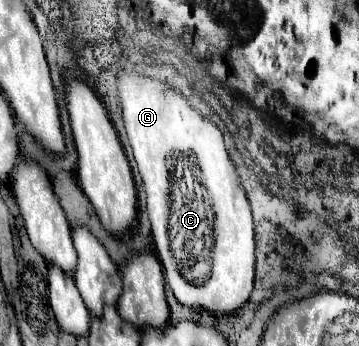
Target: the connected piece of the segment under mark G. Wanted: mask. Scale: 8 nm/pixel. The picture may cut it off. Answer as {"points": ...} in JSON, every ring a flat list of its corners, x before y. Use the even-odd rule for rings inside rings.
{"points":[[120,72,120,82,118,82,118,92,120,92,120,100,122,100,122,110,124,110,124,126,126,126,126,132,128,132,128,140,130,140,130,146,132,146,132,152,134,152,134,160,136,160,136,164,138,164,138,170,140,170,140,176,142,176,142,182,144,182,144,190,146,190,146,198,148,198,148,216,150,216,150,222,152,222,152,236,154,236,154,242,156,242,156,250,158,250,158,258,160,258,160,264,162,264,162,268,164,268,164,276,166,276,166,280,168,280,168,284,170,284,170,288,172,288,172,292,174,292,174,296,176,296,176,300,180,302,180,304,184,304,184,306,188,306,188,308,192,308,192,310,204,310,204,312,210,312,212,316,216,316,216,318,220,318,220,316,226,316,226,314,238,314,240,312,240,308,250,300,250,294,252,294,252,286,254,286,254,264,256,264,256,256,254,256,254,224,252,224,252,212,250,212,250,206,248,206,248,198,246,198,246,194,244,194,244,188,240,186,240,182,238,182,238,176,236,176,236,168,234,168,234,164,232,164,232,160,228,158,228,152,226,152,226,146,224,146,224,140,222,140,222,132,210,122,210,120,206,120,206,118,202,118,188,102,186,102,186,98,182,96,182,94,178,94,174,88,170,88,170,86,166,86,166,84,162,84,162,82,158,82,158,80,148,80,146,76,142,76,142,74,136,74,136,72],[178,158,194,158,194,164,200,168,200,172,198,172,198,182,206,188,206,192,208,192,208,204,210,204,210,208,212,208,212,214,214,214,214,222,212,222,212,238,214,238,214,244,212,244,212,254,210,254,210,276,208,276,208,280,204,280,202,284,190,284,184,276,182,276,182,272,180,272,180,268,178,268,178,264,176,264,176,260,174,260,174,256,172,256,172,252,170,252,170,240,168,240,168,214,170,214,170,168,172,166,176,166,176,162,178,162]]}

